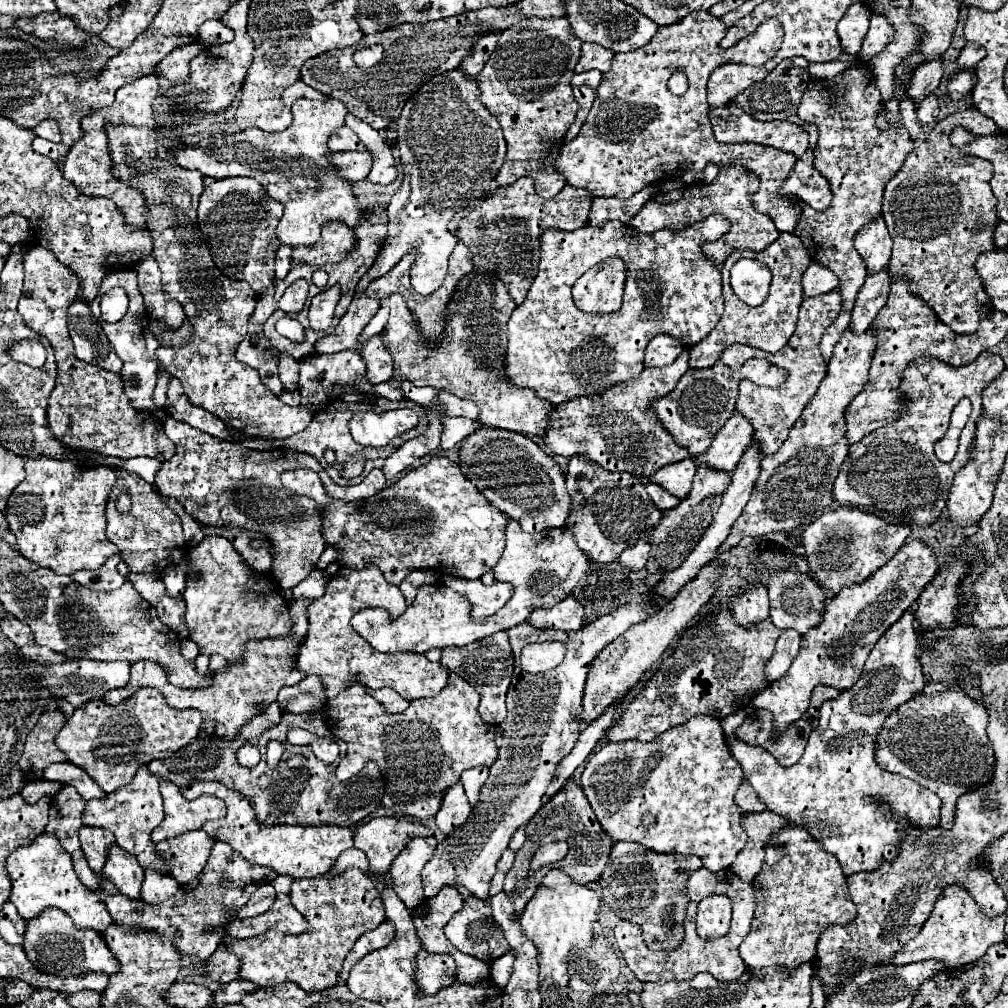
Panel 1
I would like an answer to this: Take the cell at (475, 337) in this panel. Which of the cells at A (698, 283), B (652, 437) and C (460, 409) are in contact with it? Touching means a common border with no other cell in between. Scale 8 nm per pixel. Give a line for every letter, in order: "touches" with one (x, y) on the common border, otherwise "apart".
A: touches (505, 371)
B: touches (548, 421)
C: touches (463, 398)

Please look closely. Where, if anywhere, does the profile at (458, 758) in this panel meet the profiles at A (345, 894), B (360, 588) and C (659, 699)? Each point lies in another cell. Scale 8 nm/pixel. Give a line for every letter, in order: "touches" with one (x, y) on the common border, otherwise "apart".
A: apart
B: touches (346, 687)
C: apart

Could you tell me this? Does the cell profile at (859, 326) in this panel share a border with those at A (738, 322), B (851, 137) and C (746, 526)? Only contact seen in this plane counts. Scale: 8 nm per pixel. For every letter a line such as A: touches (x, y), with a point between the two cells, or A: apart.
A: apart
B: touches (855, 301)
C: touches (858, 333)

